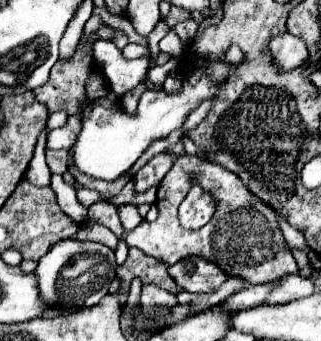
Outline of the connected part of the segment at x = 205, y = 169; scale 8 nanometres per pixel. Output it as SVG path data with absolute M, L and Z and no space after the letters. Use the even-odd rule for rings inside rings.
M188 154L180 156L158 186L156 206L160 210L158 220L154 222L142 220L134 230L124 230L114 204L108 204L102 200L94 202L88 208L88 220L108 226L116 234L118 240L124 238L126 246L140 248L142 252L146 252L148 256L156 260L162 260L164 264L174 264L176 260L182 260L184 256L196 254L224 268L228 276L242 276L250 284L276 282L288 274L300 272L296 260L286 248L282 232L278 230L274 210L268 204L264 204L260 198L252 196L252 192L248 192L248 188L236 174L224 170L222 166L214 162L202 160L198 156L188 156ZM192 176L196 176L198 186L202 186L214 196L216 206L218 206L212 220L204 228L200 228L202 232L186 230L178 222L178 206L192 186Z

